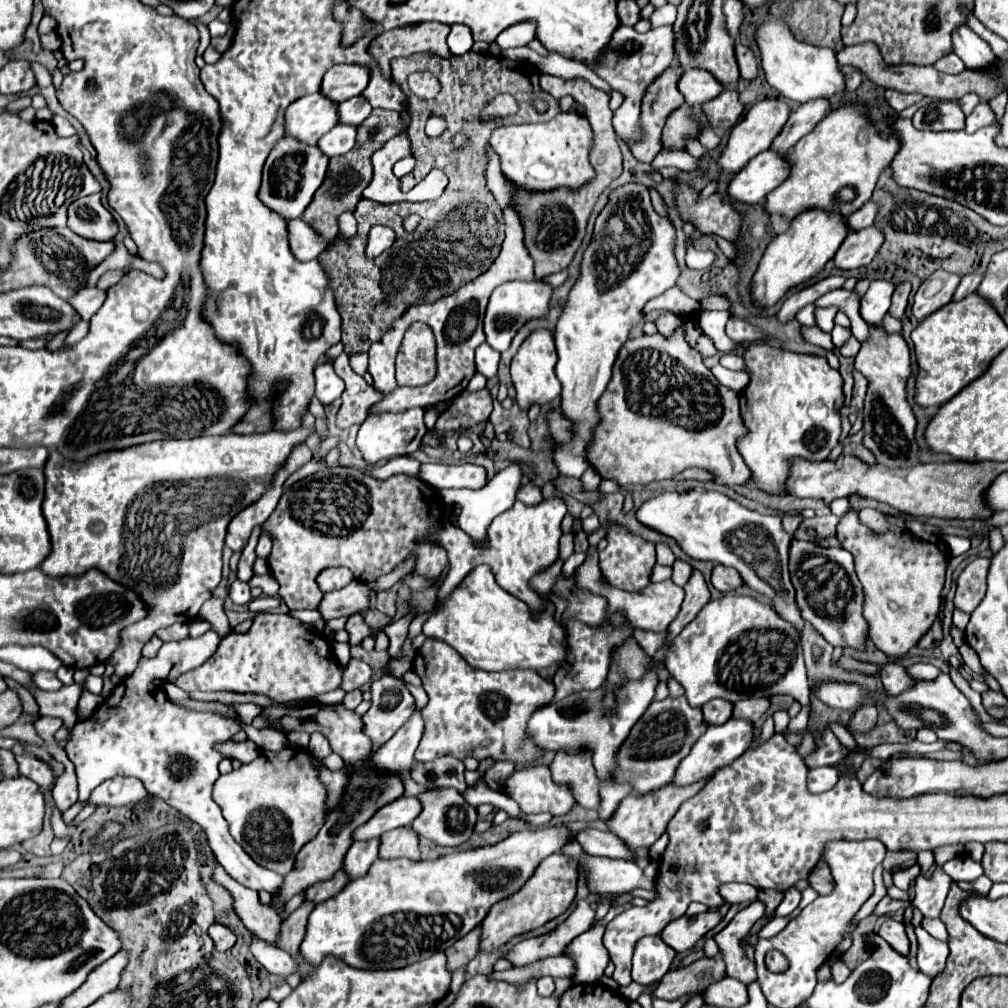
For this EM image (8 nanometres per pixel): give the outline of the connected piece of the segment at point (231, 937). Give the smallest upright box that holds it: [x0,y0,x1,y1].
[210,924,236,952]

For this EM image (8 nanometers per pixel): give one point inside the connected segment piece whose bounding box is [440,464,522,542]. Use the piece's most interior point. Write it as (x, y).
(479, 507)

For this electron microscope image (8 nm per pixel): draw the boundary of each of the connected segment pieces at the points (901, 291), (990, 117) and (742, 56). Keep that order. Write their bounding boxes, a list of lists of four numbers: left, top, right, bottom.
[[888,282,910,320],[964,102,996,134],[736,44,758,80]]

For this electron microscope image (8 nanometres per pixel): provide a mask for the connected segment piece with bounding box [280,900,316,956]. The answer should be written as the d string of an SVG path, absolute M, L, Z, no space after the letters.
M304 900L302 906L292 912L284 922L282 922L282 940L280 940L280 948L286 950L290 956L296 956L298 954L298 948L304 940L304 934L306 934L306 922L308 922L308 916L310 912L314 910L314 902L310 900Z

